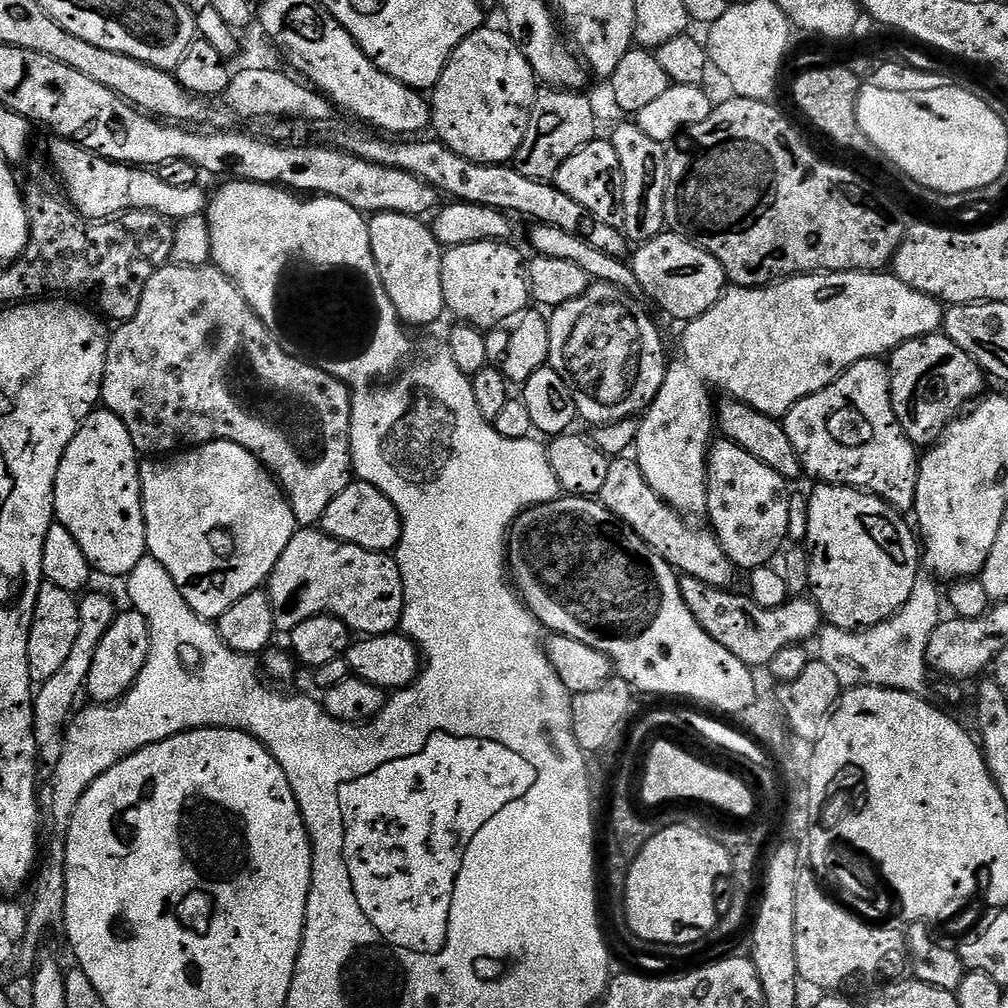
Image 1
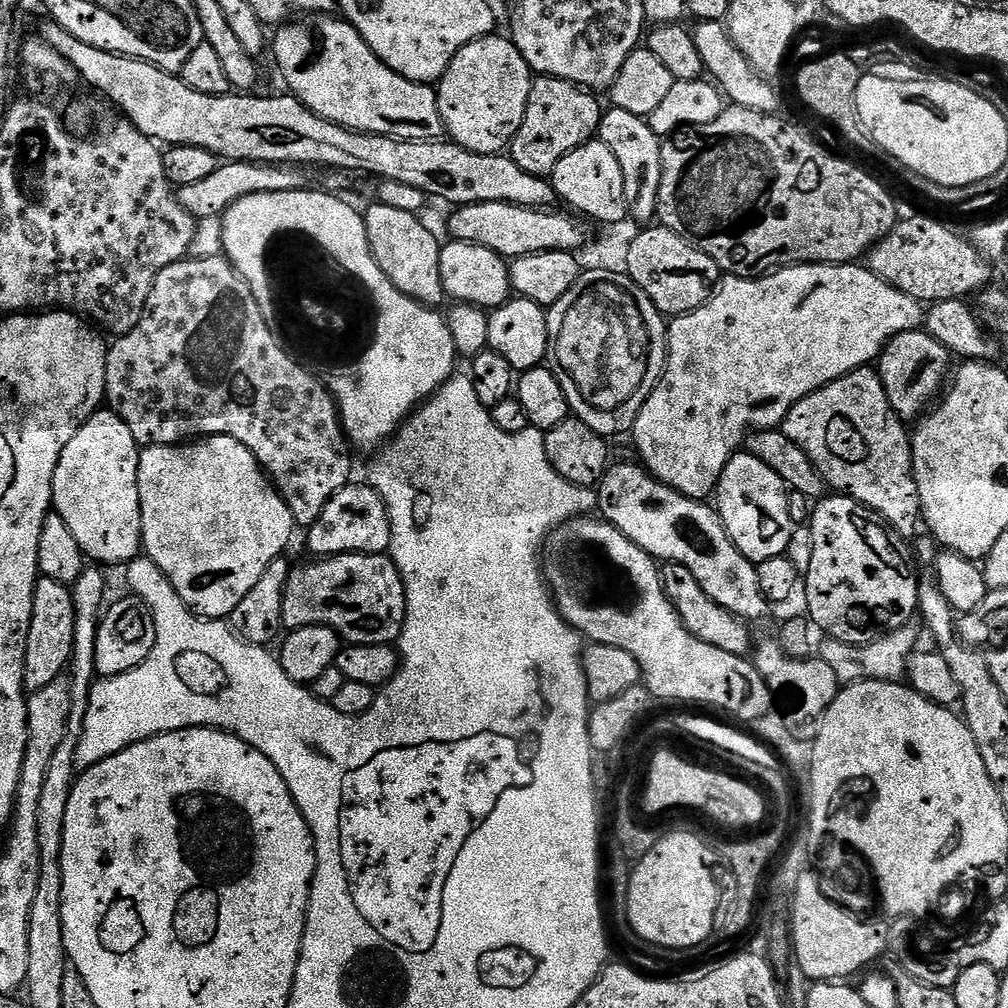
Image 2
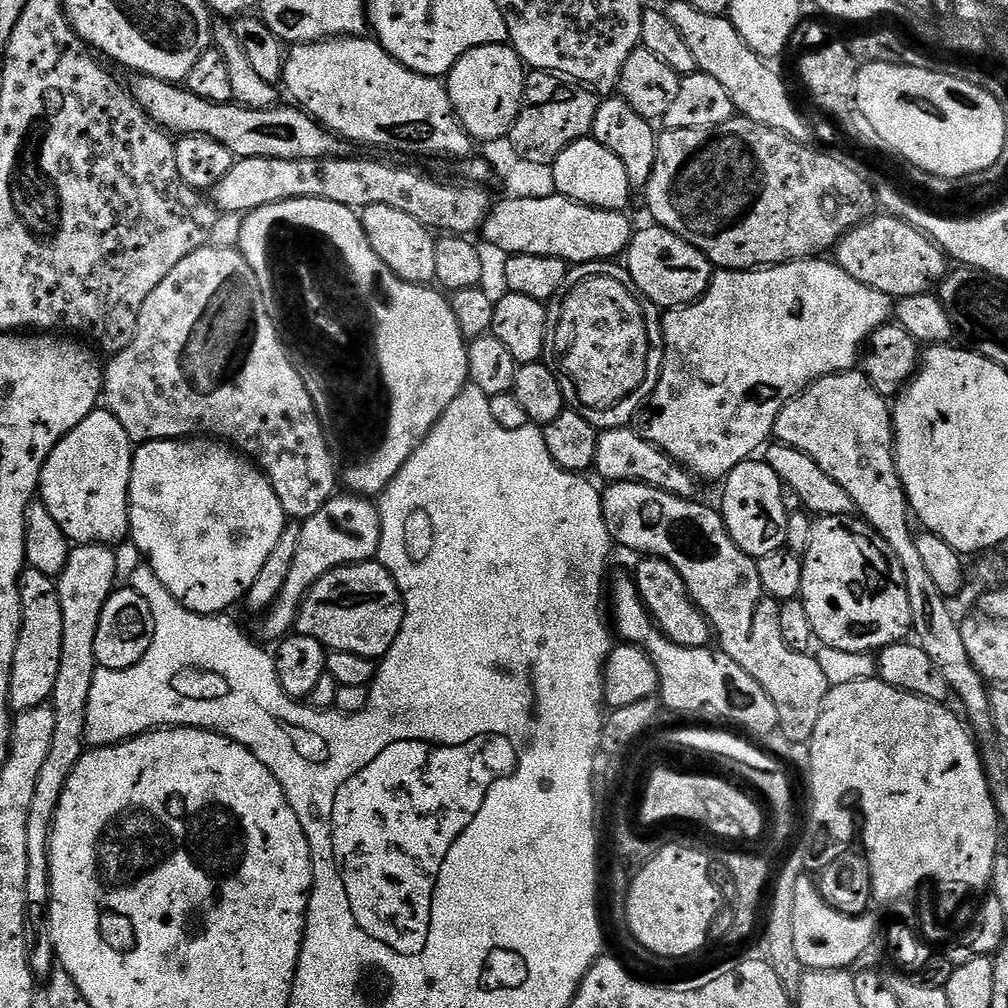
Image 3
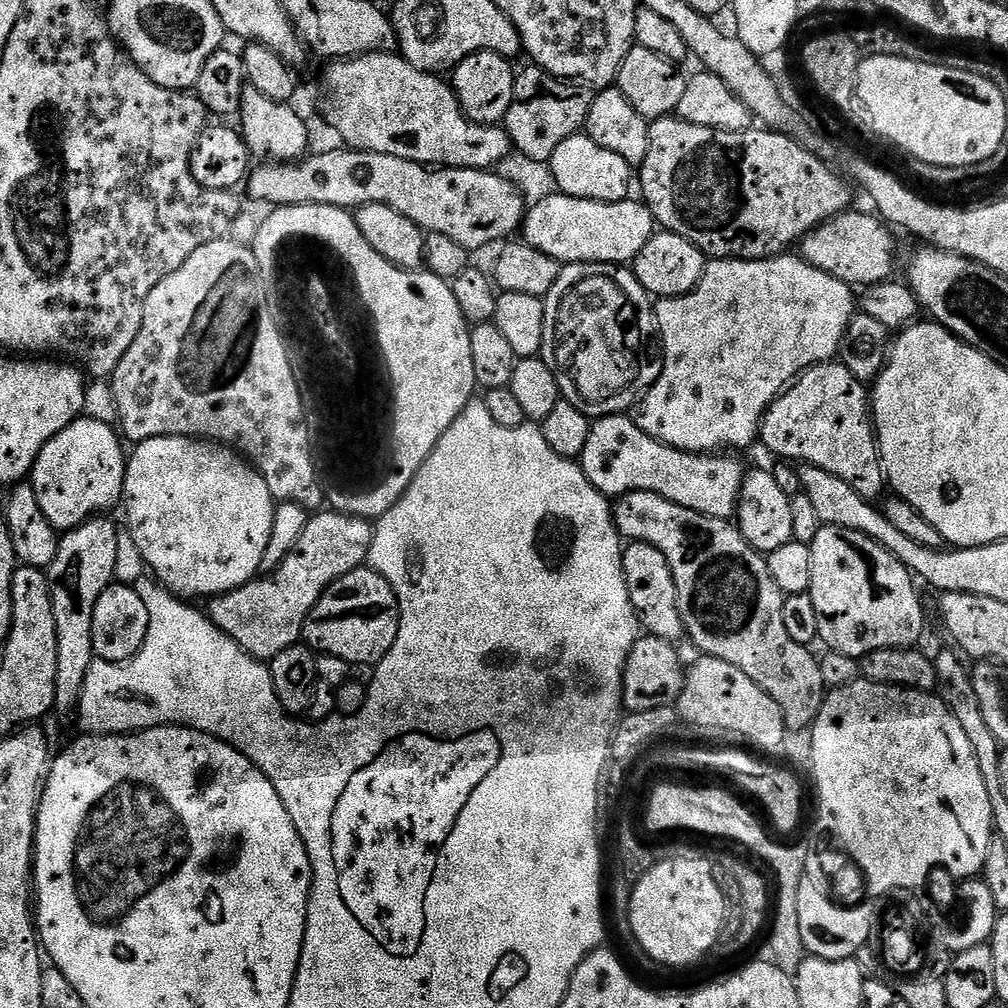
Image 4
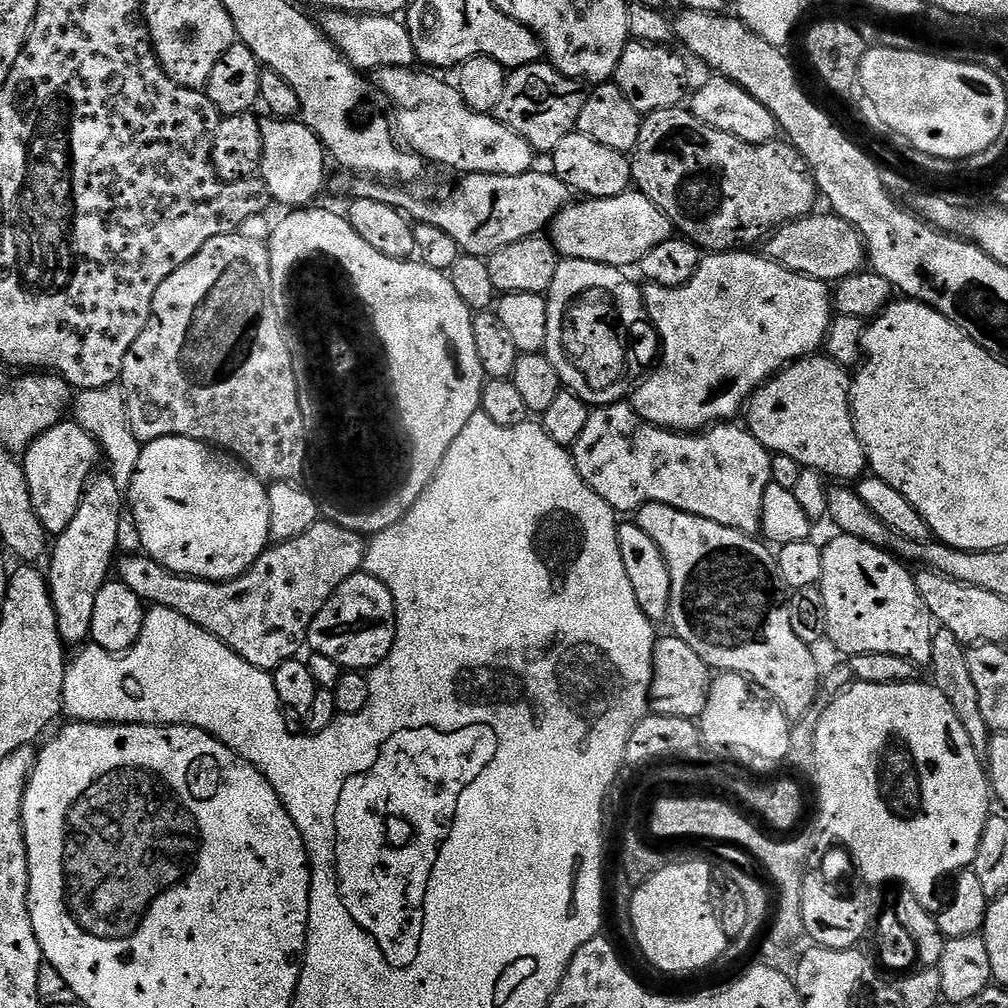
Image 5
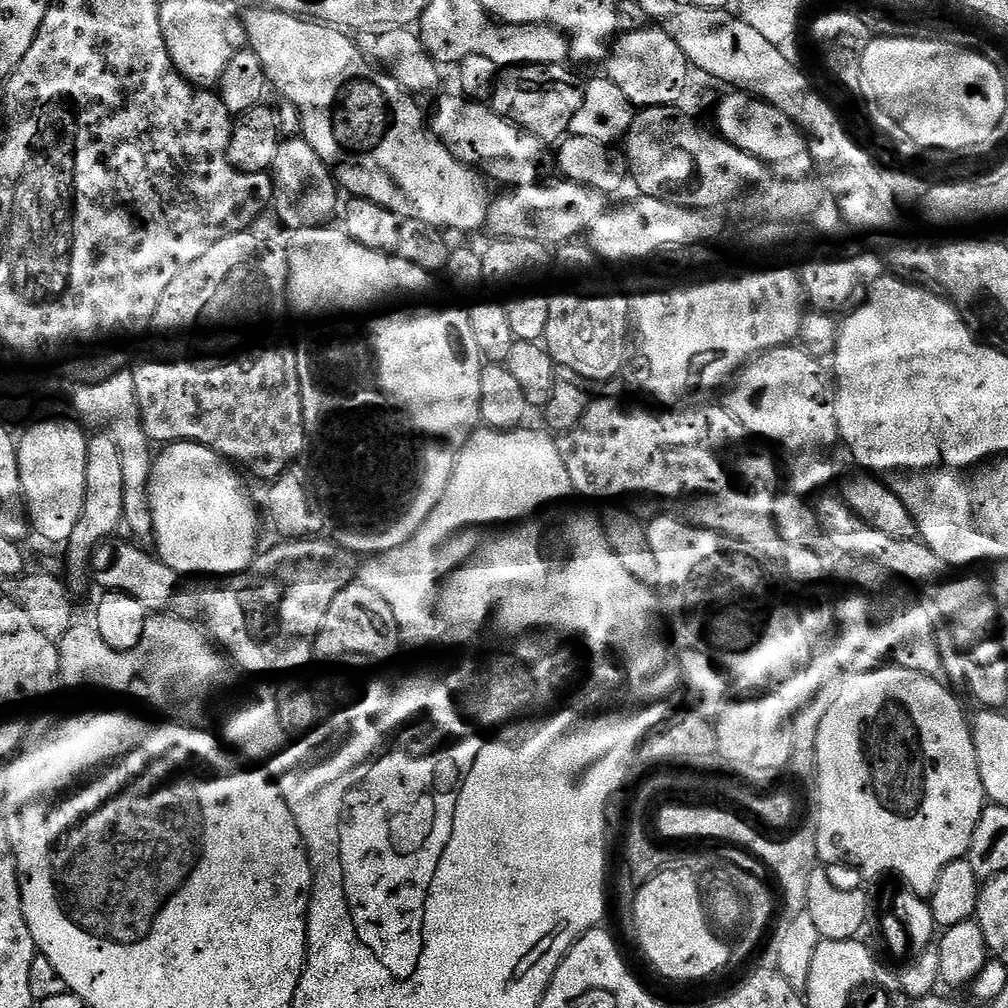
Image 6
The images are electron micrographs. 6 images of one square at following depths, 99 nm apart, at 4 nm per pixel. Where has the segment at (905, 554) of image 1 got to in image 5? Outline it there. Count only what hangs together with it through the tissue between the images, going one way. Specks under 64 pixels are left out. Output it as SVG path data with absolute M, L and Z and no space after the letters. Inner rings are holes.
M836 534L829 544L823 545L824 553L822 554L822 578L819 582L820 593L822 594L822 602L826 602L826 630L828 631L827 639L832 640L832 644L840 652L845 652L845 657L851 658L860 655L886 654L896 655L898 658L906 659L915 666L928 666L931 662L931 646L934 633L934 621L930 610L926 606L926 602L922 602L922 594L918 594L918 586L916 585L916 577L893 553L876 548L870 542L866 542L862 538L854 538L843 534Z

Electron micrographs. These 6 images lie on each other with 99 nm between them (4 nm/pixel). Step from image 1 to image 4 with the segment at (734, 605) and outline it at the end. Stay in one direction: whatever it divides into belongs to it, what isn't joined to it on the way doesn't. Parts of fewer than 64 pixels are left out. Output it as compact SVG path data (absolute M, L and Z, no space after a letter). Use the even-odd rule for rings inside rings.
M641 540L624 544L622 574L626 574L626 590L630 590L630 602L640 620L641 629L649 636L680 642L686 633L682 614L678 610L678 590L674 586L674 574L666 558L654 546Z

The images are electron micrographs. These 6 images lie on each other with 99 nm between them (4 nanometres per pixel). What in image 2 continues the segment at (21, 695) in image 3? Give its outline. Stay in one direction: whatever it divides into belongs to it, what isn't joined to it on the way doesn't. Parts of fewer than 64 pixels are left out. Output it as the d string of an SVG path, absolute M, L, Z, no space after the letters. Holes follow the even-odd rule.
M40 576L34 586L34 610L30 618L30 634L26 638L25 689L34 693L42 690L42 686L50 686L50 682L61 679L72 663L73 646L74 604L71 587Z

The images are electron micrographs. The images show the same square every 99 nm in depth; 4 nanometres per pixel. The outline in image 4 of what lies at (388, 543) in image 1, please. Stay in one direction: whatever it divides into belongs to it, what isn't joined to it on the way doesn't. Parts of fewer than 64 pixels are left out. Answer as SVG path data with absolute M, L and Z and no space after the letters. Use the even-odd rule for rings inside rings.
M335 510L317 511L309 519L306 530L302 530L302 538L298 538L294 550L286 554L284 561L274 571L261 575L232 592L211 597L207 601L208 608L206 607L208 619L214 622L216 628L232 636L234 642L238 642L238 646L242 646L242 650L249 652L255 660L271 662L275 656L282 654L282 650L301 643L306 618L326 589L338 578L350 574L367 561L373 531L373 525L361 516L347 516L344 512Z

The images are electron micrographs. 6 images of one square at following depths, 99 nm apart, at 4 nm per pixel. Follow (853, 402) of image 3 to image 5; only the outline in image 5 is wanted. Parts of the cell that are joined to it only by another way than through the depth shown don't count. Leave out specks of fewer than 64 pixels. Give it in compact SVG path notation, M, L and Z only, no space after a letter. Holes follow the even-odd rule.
M813 354L811 356L806 356L803 360L796 360L793 364L789 364L788 367L781 368L772 379L767 380L760 389L752 393L746 405L746 416L747 412L748 421L746 421L746 427L748 431L754 434L754 438L758 438L758 442L762 442L762 446L768 449L769 452L777 456L792 458L794 462L800 464L801 469L819 472L821 476L831 478L836 482L856 482L869 471L866 450L858 438L858 430L856 429L854 418L852 417L852 376L850 375L849 369L841 366L837 360L832 359L832 357L827 354Z

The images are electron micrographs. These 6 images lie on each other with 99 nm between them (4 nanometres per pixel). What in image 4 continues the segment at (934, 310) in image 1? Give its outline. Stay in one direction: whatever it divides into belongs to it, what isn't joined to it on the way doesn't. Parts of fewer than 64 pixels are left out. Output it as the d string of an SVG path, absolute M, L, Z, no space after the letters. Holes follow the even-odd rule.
M796 254L773 256L770 260L718 260L709 259L704 265L704 273L694 290L681 296L666 296L657 299L654 304L656 313L656 328L658 329L658 344L664 347L664 356L660 365L660 376L648 391L640 397L631 413L632 421L638 430L646 430L650 438L662 442L671 448L683 452L702 452L705 454L720 454L725 450L740 450L757 443L760 435L760 424L768 408L784 393L785 388L795 381L800 373L816 364L829 363L839 353L840 343L850 326L852 317L857 315L858 300L854 295L853 285L842 282L814 266L810 266Z

